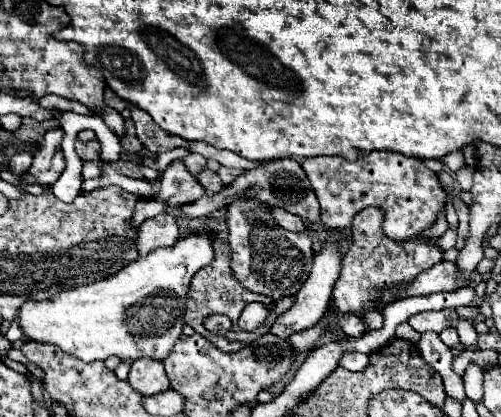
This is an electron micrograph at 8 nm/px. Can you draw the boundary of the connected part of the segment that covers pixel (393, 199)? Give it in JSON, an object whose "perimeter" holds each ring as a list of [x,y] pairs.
{"perimeter":[[[373,150],[365,158],[357,158],[357,162],[345,162],[345,158],[337,156],[305,158],[303,170],[321,204],[321,222],[331,230],[351,226],[357,212],[367,206],[379,206],[385,212],[383,232],[393,240],[407,240],[427,230],[445,206],[445,192],[437,174],[423,160],[393,150]]]}

